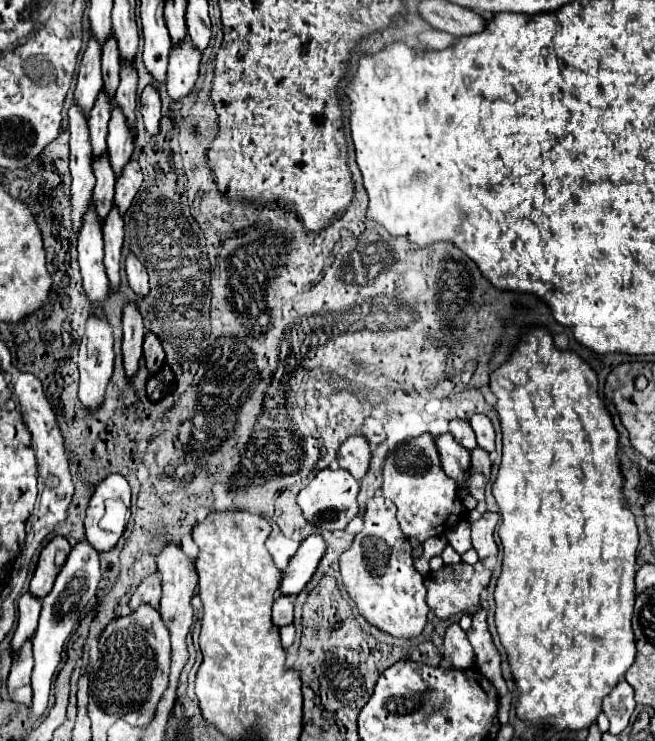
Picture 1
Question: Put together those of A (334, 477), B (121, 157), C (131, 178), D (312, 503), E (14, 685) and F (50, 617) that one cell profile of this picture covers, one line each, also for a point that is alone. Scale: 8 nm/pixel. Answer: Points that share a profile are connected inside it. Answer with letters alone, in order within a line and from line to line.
A D
B
C
E
F

